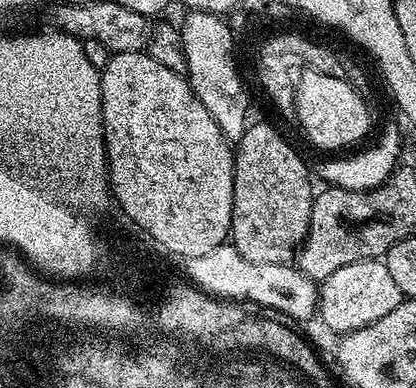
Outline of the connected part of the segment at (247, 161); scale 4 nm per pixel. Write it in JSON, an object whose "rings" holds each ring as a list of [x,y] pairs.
{"rings":[[[251,122],[246,131],[236,140],[234,153],[234,208],[230,222],[229,242],[234,244],[240,257],[248,257],[248,261],[261,263],[286,263],[295,258],[302,246],[302,240],[310,228],[312,205],[316,194],[310,188],[312,171],[298,151],[270,123]]]}

